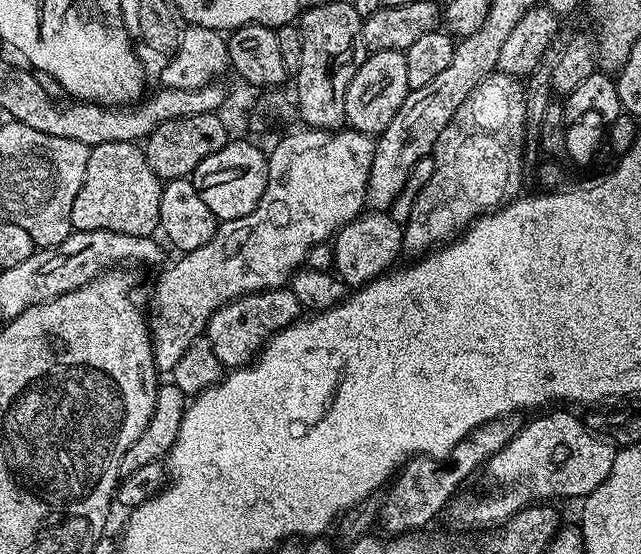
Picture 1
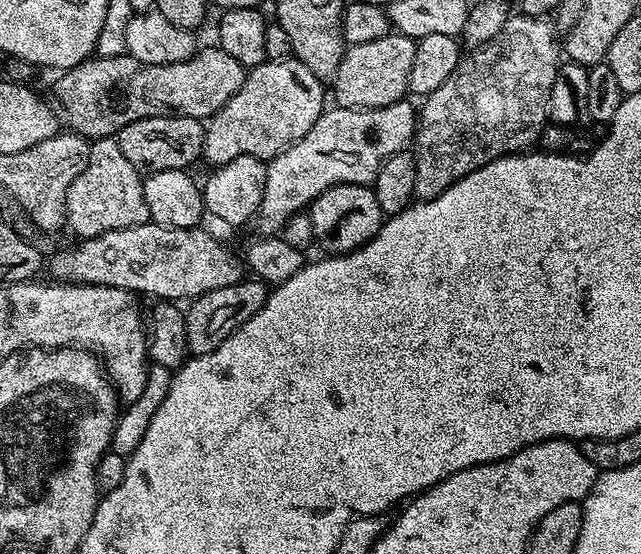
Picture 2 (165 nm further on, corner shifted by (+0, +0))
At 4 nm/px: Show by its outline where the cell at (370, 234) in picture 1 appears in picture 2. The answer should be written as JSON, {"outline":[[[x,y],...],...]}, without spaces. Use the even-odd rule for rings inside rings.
{"outline":[[[336,184],[326,190],[310,205],[310,215],[316,244],[324,247],[328,254],[353,252],[370,242],[378,234],[386,217],[378,206],[375,187],[367,184]]]}

